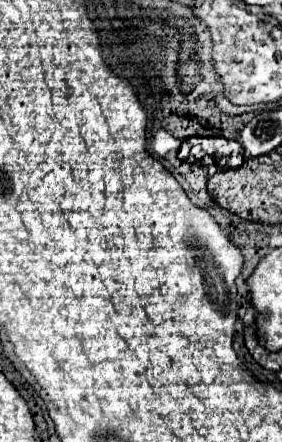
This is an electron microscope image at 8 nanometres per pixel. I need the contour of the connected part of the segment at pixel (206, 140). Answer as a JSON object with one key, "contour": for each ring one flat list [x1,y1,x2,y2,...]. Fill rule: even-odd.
{"contour":[[194,137,184,141,178,151,178,158,182,161,195,164,200,162,204,166,209,166,215,162,214,137]]}

